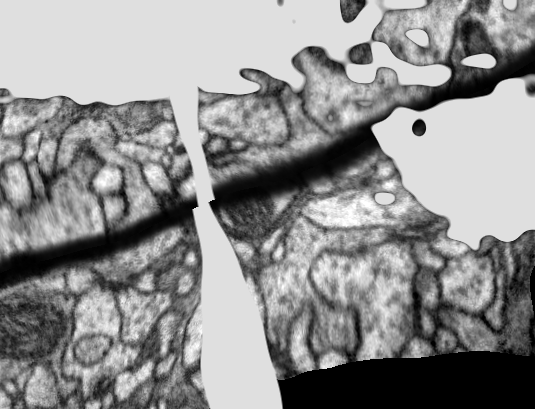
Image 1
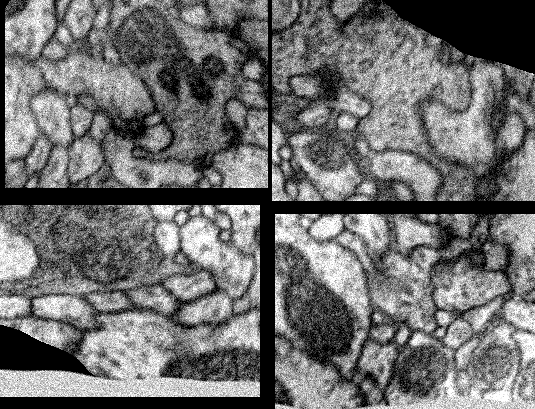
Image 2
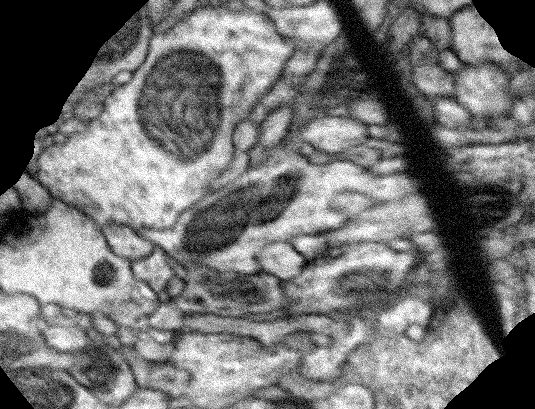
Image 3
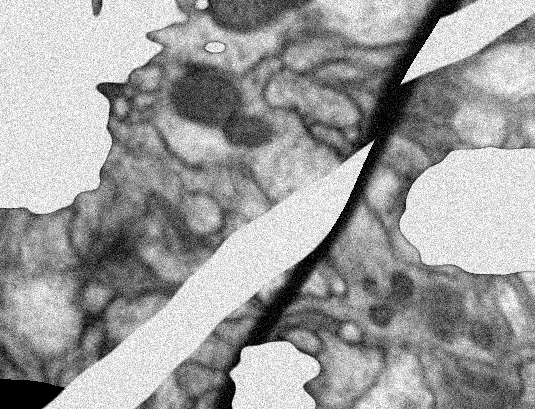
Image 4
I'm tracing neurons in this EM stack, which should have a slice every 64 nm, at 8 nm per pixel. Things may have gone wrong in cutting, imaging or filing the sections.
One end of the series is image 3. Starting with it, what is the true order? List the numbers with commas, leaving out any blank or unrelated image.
3, 2, 4, 1

